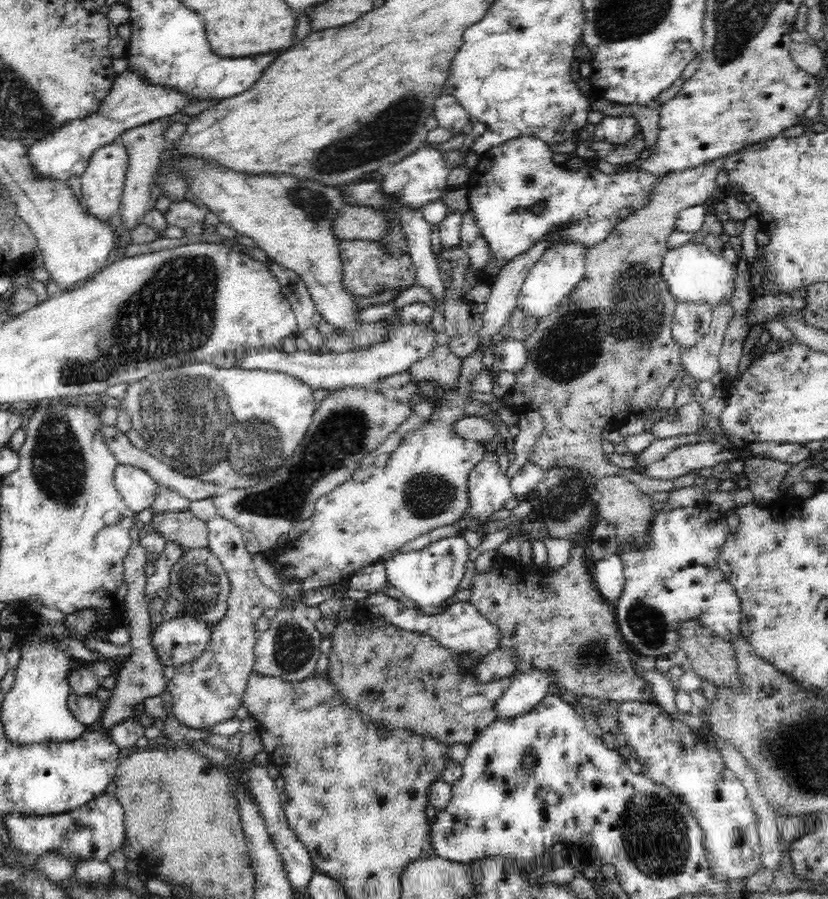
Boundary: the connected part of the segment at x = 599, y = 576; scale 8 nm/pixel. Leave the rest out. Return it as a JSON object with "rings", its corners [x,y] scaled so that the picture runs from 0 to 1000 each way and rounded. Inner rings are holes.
{"rings":[[[746,616],[734,617],[716,627],[717,650],[732,669],[744,670],[749,665],[755,642],[752,627]]]}

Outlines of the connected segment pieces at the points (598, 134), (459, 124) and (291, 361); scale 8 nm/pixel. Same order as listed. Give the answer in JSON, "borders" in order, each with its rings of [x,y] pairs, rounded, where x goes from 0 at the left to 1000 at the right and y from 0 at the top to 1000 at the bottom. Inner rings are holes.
{"borders":[[[[731,129],[719,141],[715,154],[739,160],[756,160],[768,154],[773,139],[764,129]]],[[[533,106],[524,113],[522,128],[531,141],[542,145],[547,150],[556,149],[558,141],[566,136],[566,125],[543,106]]],[[[493,360],[486,362],[483,365],[476,367],[473,376],[464,378],[457,382],[448,383],[446,386],[435,387],[435,389],[415,392],[415,393],[391,393],[378,394],[374,390],[370,392],[355,392],[345,393],[336,388],[298,388],[297,397],[293,400],[287,402],[289,408],[293,412],[319,412],[327,414],[338,414],[348,418],[353,418],[359,423],[371,427],[377,434],[391,433],[395,435],[406,435],[412,432],[435,432],[435,430],[450,430],[450,428],[459,422],[482,416],[483,414],[494,413],[495,407],[499,407],[502,403],[511,400],[518,396],[518,393],[527,385],[527,373],[529,366],[523,364],[523,367],[512,360]]]]}

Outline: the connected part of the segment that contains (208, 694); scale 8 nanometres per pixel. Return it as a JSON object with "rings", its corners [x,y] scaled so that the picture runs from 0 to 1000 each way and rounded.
{"rings":[[[266,574],[257,575],[249,583],[251,608],[266,622],[278,643],[275,679],[273,685],[254,699],[256,707],[251,721],[237,734],[213,742],[211,751],[202,761],[210,796],[217,804],[243,812],[284,798],[308,740],[309,690],[320,680],[353,674],[351,670],[345,673],[337,660],[314,647],[304,617],[297,612],[292,590],[286,583]]]}

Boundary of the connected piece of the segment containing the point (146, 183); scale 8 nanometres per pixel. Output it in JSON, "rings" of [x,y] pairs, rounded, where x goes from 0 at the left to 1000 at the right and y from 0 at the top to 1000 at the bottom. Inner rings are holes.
{"rings":[[[205,130],[186,132],[184,136],[151,145],[143,151],[143,157],[152,164],[155,169],[155,187],[143,238],[146,238],[146,245],[149,245],[150,251],[156,254],[156,258],[171,248],[175,236],[184,234],[188,222],[196,217],[193,206],[190,202],[190,188],[193,185],[192,175],[202,162],[196,149],[209,137]]]}

